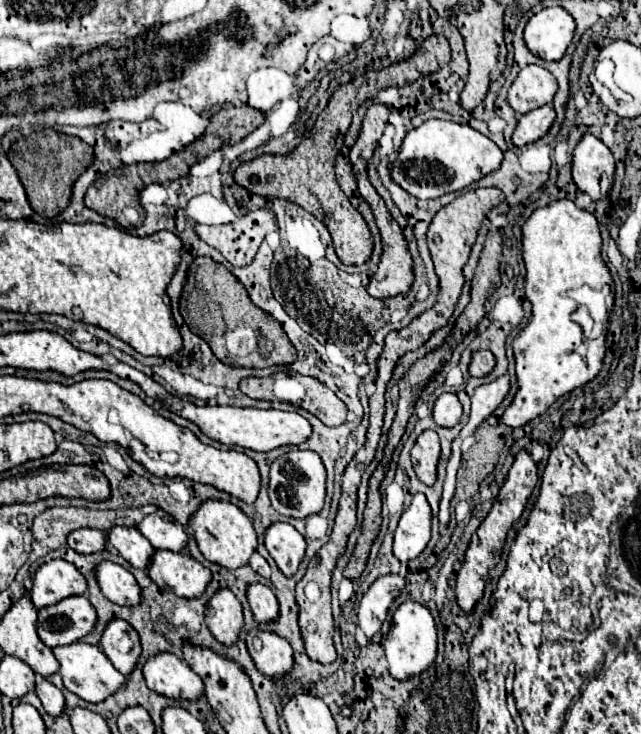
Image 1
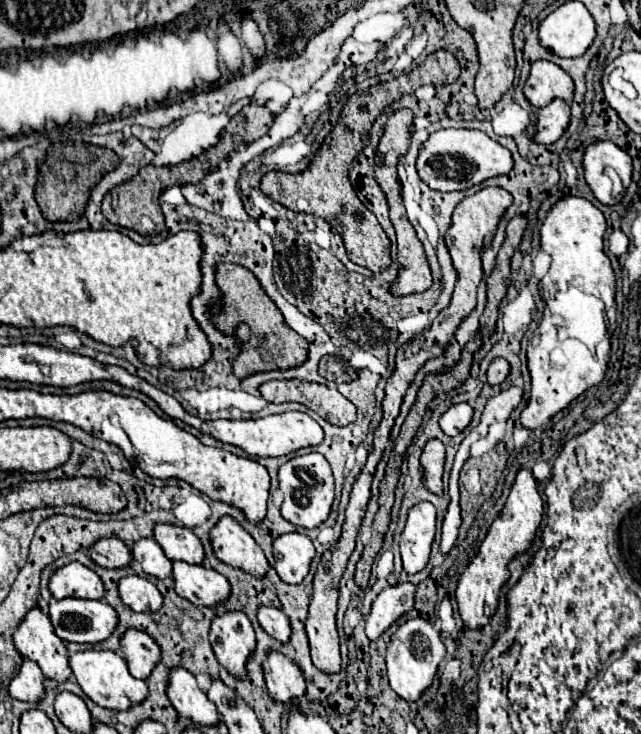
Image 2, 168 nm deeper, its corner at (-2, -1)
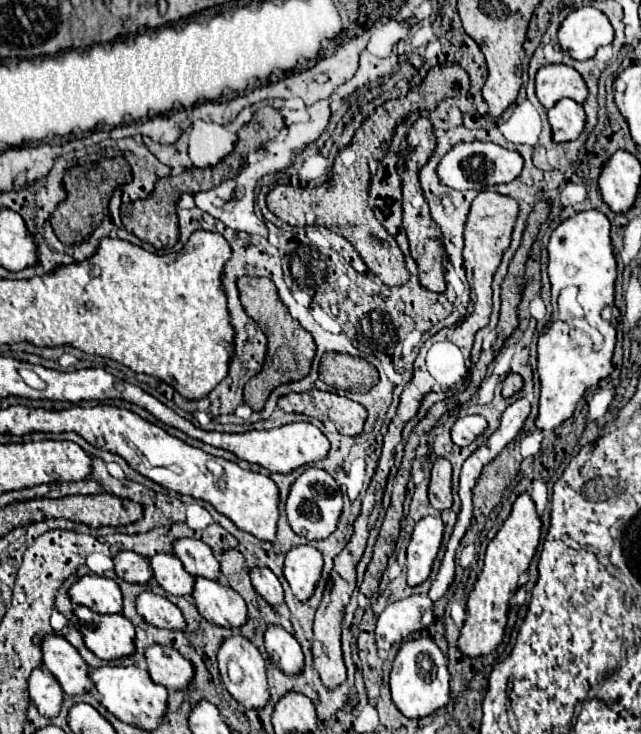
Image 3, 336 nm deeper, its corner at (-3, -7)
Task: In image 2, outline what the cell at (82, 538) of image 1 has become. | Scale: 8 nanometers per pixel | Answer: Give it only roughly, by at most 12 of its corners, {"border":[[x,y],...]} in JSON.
{"border":[[116,537],[100,539],[92,559],[106,569],[126,567],[130,547]]}

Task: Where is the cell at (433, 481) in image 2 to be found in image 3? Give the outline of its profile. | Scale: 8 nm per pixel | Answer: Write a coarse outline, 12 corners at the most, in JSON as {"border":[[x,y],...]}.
{"border":[[435,459],[429,481],[431,505],[451,507],[451,463]]}

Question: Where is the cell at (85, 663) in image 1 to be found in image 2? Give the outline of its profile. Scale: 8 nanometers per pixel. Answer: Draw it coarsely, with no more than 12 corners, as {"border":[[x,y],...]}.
{"border":[[78,651],[70,667],[100,707],[126,711],[148,695],[114,651]]}

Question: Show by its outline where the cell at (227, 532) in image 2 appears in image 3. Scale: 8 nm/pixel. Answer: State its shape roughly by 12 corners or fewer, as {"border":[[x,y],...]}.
{"border":[[255,567],[251,583],[271,605],[283,603],[283,587],[269,567]]}

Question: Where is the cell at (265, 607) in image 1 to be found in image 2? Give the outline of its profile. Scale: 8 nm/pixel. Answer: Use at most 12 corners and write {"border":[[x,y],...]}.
{"border":[[260,607],[258,623],[278,643],[290,641],[284,611]]}

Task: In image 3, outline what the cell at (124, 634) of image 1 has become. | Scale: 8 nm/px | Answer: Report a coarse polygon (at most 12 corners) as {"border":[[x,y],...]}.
{"border":[[173,647],[145,649],[151,681],[169,691],[187,687],[191,663]]}

